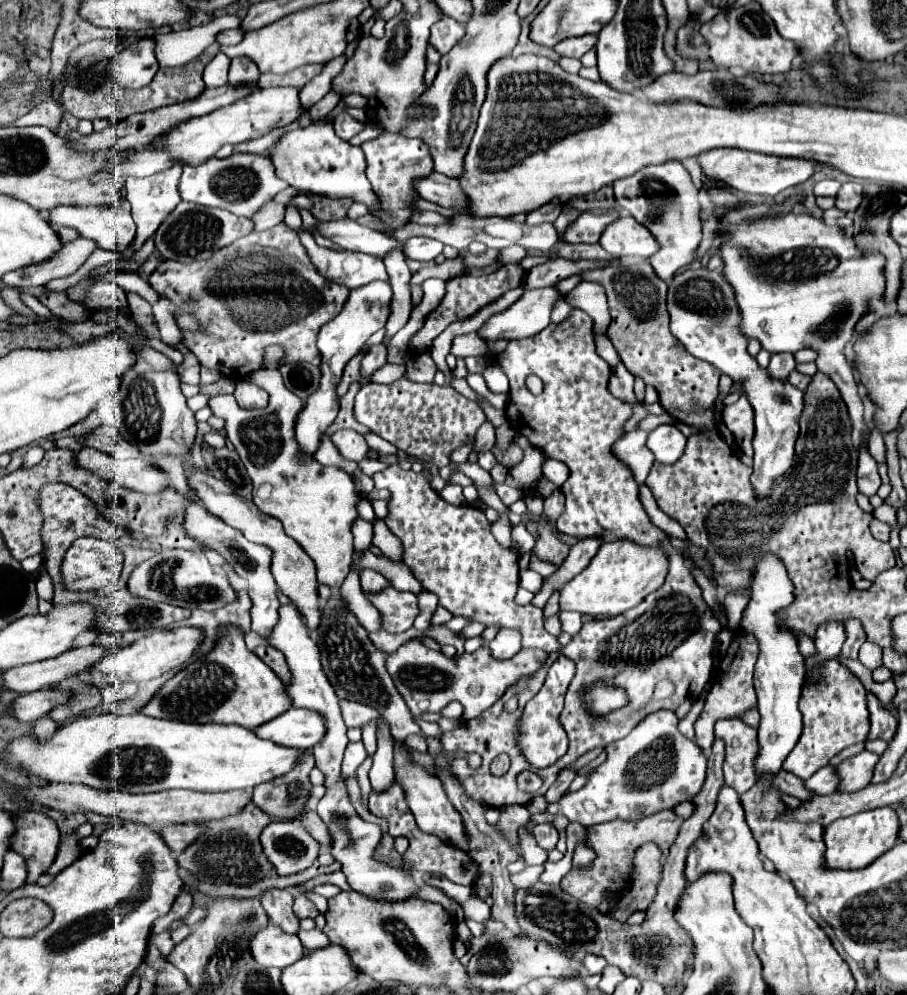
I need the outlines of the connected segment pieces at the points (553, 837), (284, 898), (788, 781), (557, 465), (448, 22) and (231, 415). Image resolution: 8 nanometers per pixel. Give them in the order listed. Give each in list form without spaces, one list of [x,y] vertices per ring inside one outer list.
[[[543,823],[543,825],[535,825],[533,827],[533,835],[537,839],[537,845],[545,851],[555,849],[557,841],[559,841],[559,831],[553,823]]]
[[[267,889],[261,893],[261,905],[265,907],[271,923],[285,933],[297,933],[299,919],[293,913],[293,893],[289,889]]]
[[[782,768],[775,775],[773,785],[776,786],[777,789],[781,789],[782,793],[793,795],[793,797],[797,797],[797,799],[801,799],[801,801],[813,797],[813,793],[807,793],[807,789],[805,789],[805,785],[803,785],[803,781],[801,781],[799,777]]]
[[[549,459],[545,465],[543,465],[543,475],[553,481],[555,485],[563,485],[563,481],[569,477],[569,469],[565,463],[561,461],[555,461],[555,459]]]
[[[443,17],[441,21],[437,21],[433,27],[431,27],[431,37],[429,37],[429,43],[441,53],[449,53],[449,49],[461,39],[461,33],[463,33],[463,25],[457,23],[455,19],[451,17]]]
[[[257,371],[247,380],[269,393],[269,405],[263,415],[241,409],[233,395],[213,397],[209,399],[209,407],[215,417],[225,421],[227,439],[233,443],[253,481],[253,503],[263,513],[277,517],[285,533],[313,559],[319,583],[341,587],[353,561],[351,525],[359,517],[357,503],[361,501],[353,477],[341,467],[323,467],[301,451],[295,439],[295,423],[303,409],[303,399],[283,385],[279,371]]]

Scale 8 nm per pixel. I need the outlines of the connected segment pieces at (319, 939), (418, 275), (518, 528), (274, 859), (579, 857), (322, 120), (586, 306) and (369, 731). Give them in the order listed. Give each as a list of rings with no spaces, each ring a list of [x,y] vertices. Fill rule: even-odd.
[[[317,929],[301,931],[301,933],[297,933],[297,937],[299,937],[299,939],[301,939],[301,943],[305,945],[305,949],[309,949],[309,951],[313,951],[313,949],[319,949],[319,947],[327,945],[325,935],[323,935],[321,931],[317,931]]]
[[[457,256],[455,259],[446,259],[442,264],[427,263],[421,271],[417,271],[411,276],[410,285],[421,285],[426,279],[437,277],[447,281],[450,278],[464,274],[465,271],[462,256]]]
[[[519,523],[519,525],[515,525],[513,527],[513,549],[519,549],[519,553],[527,553],[527,551],[531,551],[533,549],[533,545],[535,545],[535,539],[533,539],[533,535],[525,529],[525,525],[523,523]]]
[[[273,821],[261,833],[263,853],[279,875],[293,875],[311,867],[319,843],[295,821]]]
[[[581,841],[577,847],[575,847],[575,853],[573,853],[573,867],[585,867],[585,865],[591,865],[595,861],[595,851],[591,847],[587,847],[585,841]]]
[[[331,115],[319,117],[317,121],[311,121],[307,127],[297,127],[283,133],[267,157],[275,165],[277,177],[305,195],[311,193],[329,199],[349,197],[353,201],[365,203],[373,211],[379,209],[379,199],[373,193],[369,179],[365,177],[365,155],[359,147],[353,147],[351,143],[335,135]]]
[[[581,281],[573,291],[565,295],[565,301],[571,307],[583,309],[593,319],[593,335],[605,335],[607,327],[611,323],[611,315],[607,309],[607,297],[605,289],[601,285],[595,285],[591,281]]]
[[[375,725],[363,727],[363,745],[367,755],[375,755],[377,751],[377,737],[375,737]]]

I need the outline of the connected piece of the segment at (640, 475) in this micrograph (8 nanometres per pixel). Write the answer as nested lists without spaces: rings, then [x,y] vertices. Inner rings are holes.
[[[631,431],[631,433],[625,433],[621,441],[617,441],[617,445],[611,449],[613,455],[619,457],[619,461],[631,469],[637,485],[645,481],[647,473],[655,463],[655,457],[653,453],[649,453],[645,441],[647,441],[645,431]]]

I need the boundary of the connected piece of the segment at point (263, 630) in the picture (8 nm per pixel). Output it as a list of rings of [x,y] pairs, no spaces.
[[[189,503],[183,515],[183,529],[185,533],[197,541],[203,549],[213,549],[217,551],[233,569],[237,575],[245,575],[247,583],[249,583],[249,595],[253,601],[253,609],[251,609],[251,621],[253,621],[253,631],[259,633],[261,637],[267,639],[267,635],[271,633],[273,625],[277,623],[277,609],[279,609],[279,601],[277,601],[277,585],[273,581],[273,575],[269,573],[269,549],[265,549],[263,545],[255,545],[249,539],[245,539],[245,535],[239,529],[229,527],[227,523],[223,523],[219,517],[211,515],[203,505],[199,503]]]

